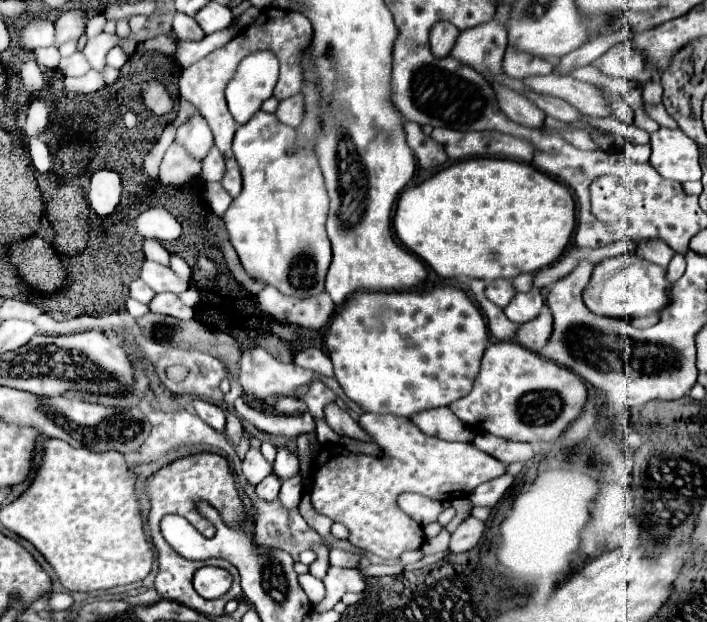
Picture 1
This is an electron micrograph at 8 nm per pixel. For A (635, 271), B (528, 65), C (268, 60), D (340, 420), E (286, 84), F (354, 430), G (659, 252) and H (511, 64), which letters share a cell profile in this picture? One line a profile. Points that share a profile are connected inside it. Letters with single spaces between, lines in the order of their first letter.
A
B H
C
D F
E
G

